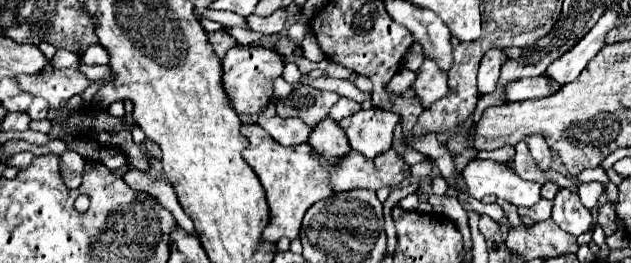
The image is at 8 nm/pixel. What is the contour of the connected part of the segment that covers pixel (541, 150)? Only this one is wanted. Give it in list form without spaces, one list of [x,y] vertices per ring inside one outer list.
[[[529,136],[525,142],[527,142],[533,158],[537,160],[537,166],[541,166],[541,170],[549,170],[551,162],[553,162],[553,152],[545,144],[545,140],[541,136]]]

